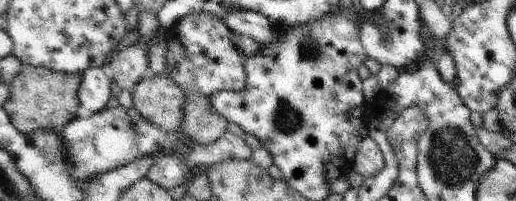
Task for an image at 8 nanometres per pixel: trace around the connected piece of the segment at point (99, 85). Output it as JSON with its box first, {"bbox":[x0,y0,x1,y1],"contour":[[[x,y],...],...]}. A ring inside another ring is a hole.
{"bbox":[77,67,112,117],"contour":[[[101,67],[84,70],[77,93],[80,117],[91,116],[105,109],[112,96],[111,88],[109,88],[111,80]]]}

